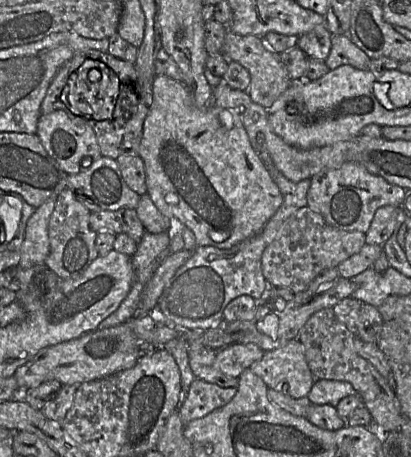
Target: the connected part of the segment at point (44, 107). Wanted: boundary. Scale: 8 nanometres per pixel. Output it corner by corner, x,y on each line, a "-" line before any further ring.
94,49
81,50
77,52
58,69
57,73
53,77
41,104
41,114
47,114
58,109
63,109
65,111
68,110
65,104
61,101
62,90
66,85
68,77
75,72
85,60
103,62
110,69
113,68
114,64
118,64
118,62
123,61
109,53
103,53

